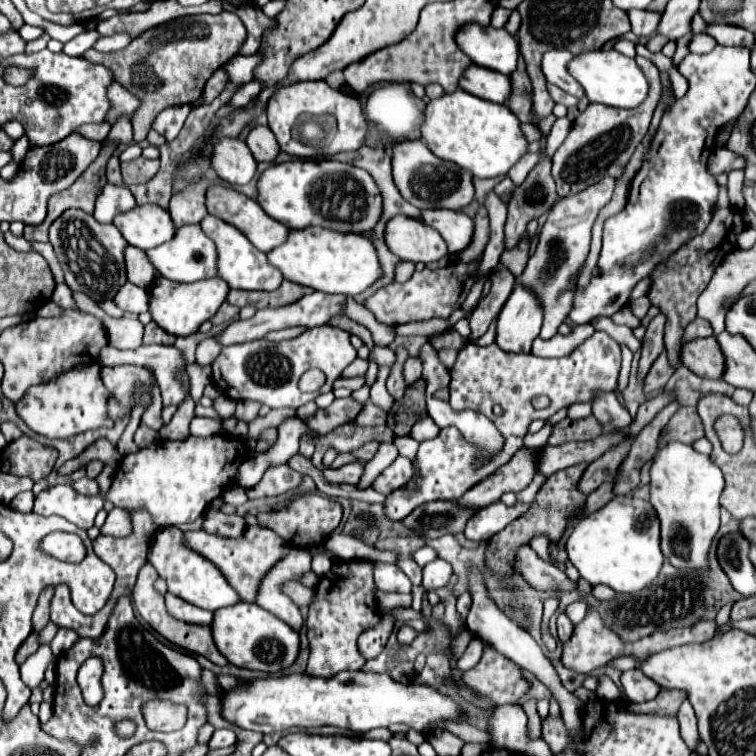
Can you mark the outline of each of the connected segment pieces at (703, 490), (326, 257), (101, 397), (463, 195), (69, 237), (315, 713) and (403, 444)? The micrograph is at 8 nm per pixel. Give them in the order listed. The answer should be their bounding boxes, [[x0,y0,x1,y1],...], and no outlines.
[[650,441,724,569],[268,229,384,297],[16,365,112,437],[392,141,474,211],[50,209,128,303],[222,671,466,733],[394,437,418,461]]

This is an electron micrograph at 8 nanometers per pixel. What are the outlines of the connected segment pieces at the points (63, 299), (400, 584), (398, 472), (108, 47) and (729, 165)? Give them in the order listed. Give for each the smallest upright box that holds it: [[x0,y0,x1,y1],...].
[[52,285,76,309],[372,561,410,593],[372,457,412,493],[94,33,132,53],[708,147,744,175]]

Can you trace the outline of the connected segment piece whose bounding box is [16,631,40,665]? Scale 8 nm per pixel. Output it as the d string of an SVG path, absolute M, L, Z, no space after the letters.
M32 631L32 633L30 633L30 637L22 643L22 647L20 647L20 649L18 649L18 653L16 653L16 663L18 663L18 665L22 665L22 663L32 655L32 653L36 653L36 651L38 651L38 647L40 647L38 637L40 637L40 633Z

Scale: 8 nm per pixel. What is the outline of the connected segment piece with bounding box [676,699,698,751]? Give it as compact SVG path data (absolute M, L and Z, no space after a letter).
M688 699L680 705L680 711L678 711L676 717L678 717L678 723L680 723L682 739L694 751L696 743L698 743L698 731L696 731L696 715L694 715L694 709L692 709L692 705L690 705Z

